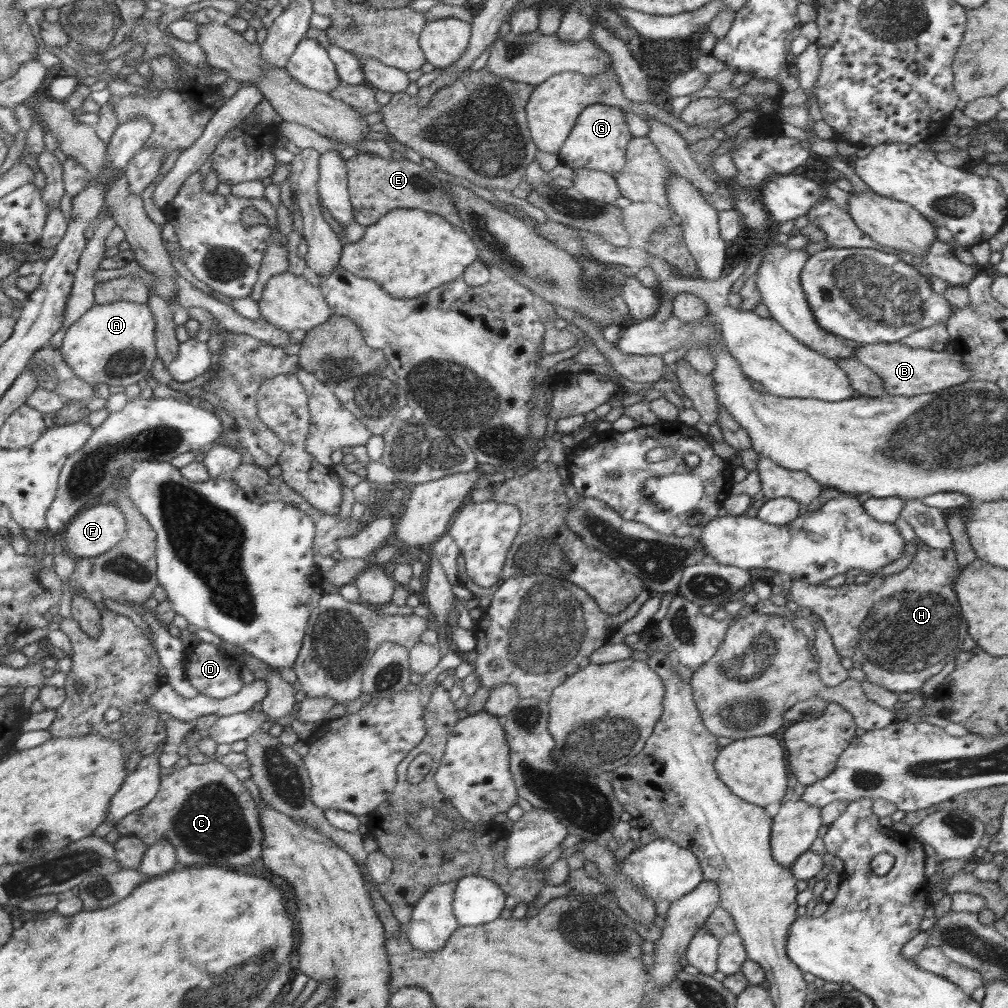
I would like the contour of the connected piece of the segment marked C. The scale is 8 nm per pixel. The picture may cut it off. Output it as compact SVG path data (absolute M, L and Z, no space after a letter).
M213 759L201 765L190 764L172 774L160 776L160 790L156 792L156 796L141 810L116 822L114 829L121 836L141 837L142 842L148 846L157 840L170 841L176 849L176 863L180 862L184 867L244 866L261 857L264 840L259 810L250 795L243 781L222 762Z

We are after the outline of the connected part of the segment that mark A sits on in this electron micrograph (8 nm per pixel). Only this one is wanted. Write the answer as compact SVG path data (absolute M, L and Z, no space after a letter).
M116 301L94 304L74 324L67 328L64 334L64 342L59 352L64 356L64 361L78 375L78 378L86 382L104 382L108 386L130 386L145 378L152 370L154 360L158 358L156 342L156 321L146 303L134 303L128 301Z

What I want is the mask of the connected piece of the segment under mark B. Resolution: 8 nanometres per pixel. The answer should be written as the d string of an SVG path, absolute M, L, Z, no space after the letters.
M901 342L858 344L854 350L854 356L884 380L884 390L887 396L909 397L935 393L970 379L970 370L964 364L960 354L950 355L945 351L934 352L928 348L911 348Z

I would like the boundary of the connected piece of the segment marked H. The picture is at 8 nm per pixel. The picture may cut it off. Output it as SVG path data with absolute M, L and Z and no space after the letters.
M918 539L918 542L914 543L918 546L916 556L904 570L901 570L896 574L885 577L875 576L868 582L862 584L857 584L855 582L852 584L844 583L836 588L821 584L811 585L793 579L792 586L789 589L791 592L791 599L794 600L794 602L798 603L801 607L811 609L813 614L815 613L819 618L822 618L824 628L826 628L826 632L830 634L830 638L832 638L833 645L840 658L846 657L852 659L854 662L860 662L863 665L862 670L866 673L866 678L870 683L897 694L921 690L926 681L940 673L948 662L955 660L960 654L964 639L968 636L968 623L966 623L966 619L962 616L962 609L960 608L960 603L958 602L956 591L954 590L954 582L956 582L956 578L958 578L958 574L960 574L960 566L958 565L958 562L956 562L954 550L952 548L946 550L935 549L924 544L920 539Z

